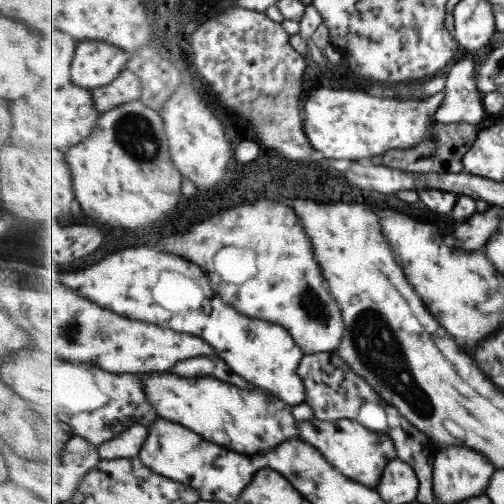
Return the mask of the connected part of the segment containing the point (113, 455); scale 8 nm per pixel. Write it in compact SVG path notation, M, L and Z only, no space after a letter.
M136 423L120 436L98 447L102 460L135 459L143 451L149 437L149 428Z

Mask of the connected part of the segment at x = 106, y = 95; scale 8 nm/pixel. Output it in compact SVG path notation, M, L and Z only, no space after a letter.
M126 68L108 87L97 88L92 92L96 109L100 112L109 112L121 104L142 100L143 81L137 73Z

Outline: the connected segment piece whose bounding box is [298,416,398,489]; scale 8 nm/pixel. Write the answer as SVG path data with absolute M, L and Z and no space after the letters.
M355 417L341 418L341 420L311 420L298 422L301 430L301 441L315 446L327 462L331 462L340 473L364 484L371 489L379 487L381 475L393 460L398 459L398 451L391 437L385 432L371 432L355 421Z

